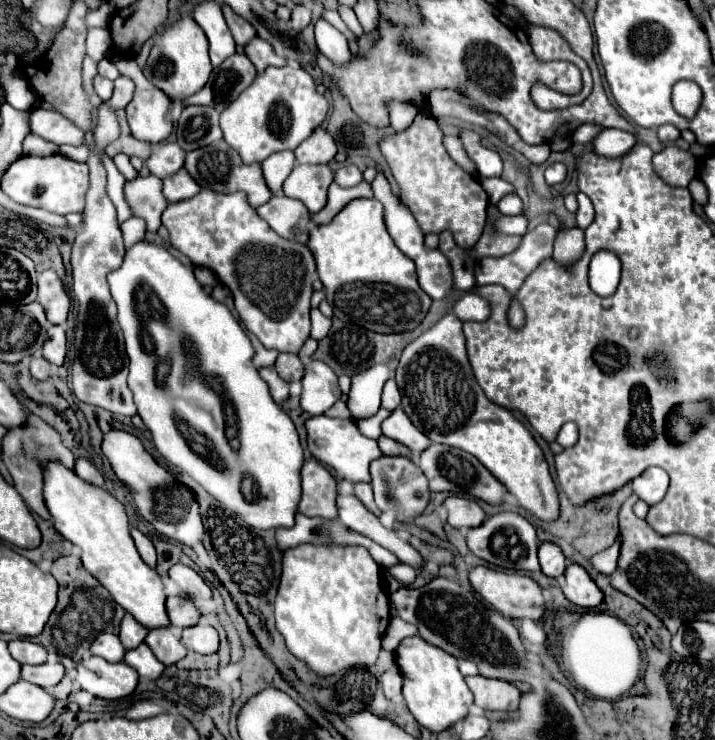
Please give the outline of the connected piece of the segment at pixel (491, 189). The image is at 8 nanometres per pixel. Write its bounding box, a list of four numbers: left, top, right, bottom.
[473,174,515,204]

